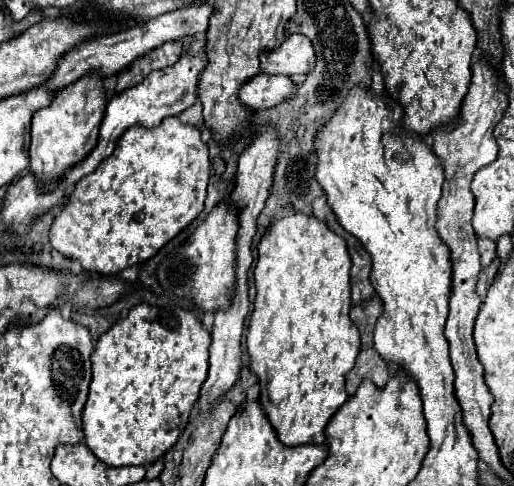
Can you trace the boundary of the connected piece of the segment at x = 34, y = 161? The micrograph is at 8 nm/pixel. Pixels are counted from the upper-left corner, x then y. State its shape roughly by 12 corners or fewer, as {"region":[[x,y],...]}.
{"region":[[102,76],[60,88],[32,116],[28,172],[40,192],[92,152]]}

